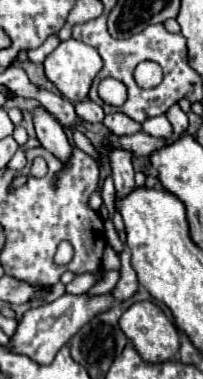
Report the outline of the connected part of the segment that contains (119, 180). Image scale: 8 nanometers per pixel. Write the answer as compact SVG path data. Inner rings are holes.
M114 148L110 154L106 154L112 166L112 178L116 184L118 198L126 198L134 186L134 168L132 168L132 154L120 148Z

